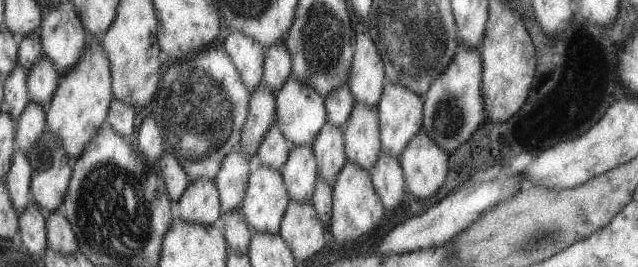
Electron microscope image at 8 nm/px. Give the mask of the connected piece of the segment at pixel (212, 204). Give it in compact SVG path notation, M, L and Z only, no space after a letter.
M214 179L189 181L179 203L180 217L188 222L214 224L222 215L220 193Z

